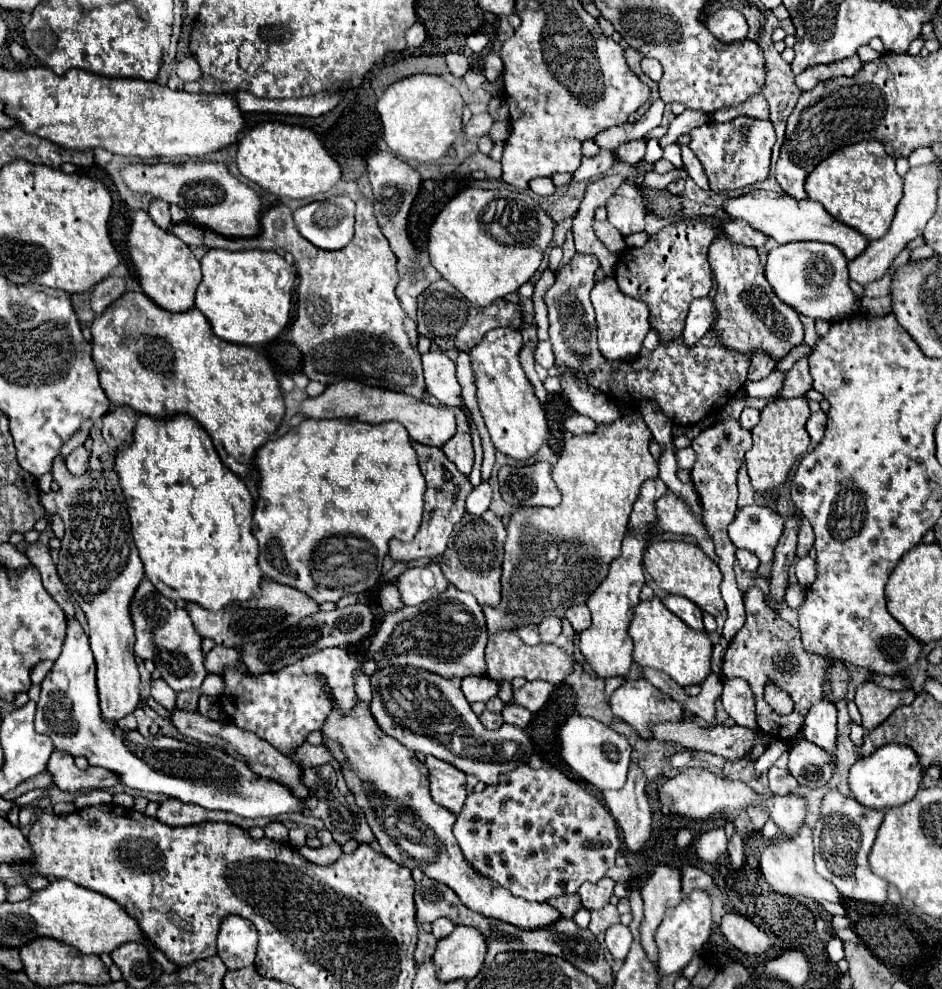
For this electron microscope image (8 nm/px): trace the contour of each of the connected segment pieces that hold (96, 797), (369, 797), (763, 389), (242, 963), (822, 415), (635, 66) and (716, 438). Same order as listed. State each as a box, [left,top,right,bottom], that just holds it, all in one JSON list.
[[73,790,112,809],[322,702,562,930],[746,372,784,398],[217,915,258,970],[806,409,827,444],[626,48,658,100],[692,418,752,640]]

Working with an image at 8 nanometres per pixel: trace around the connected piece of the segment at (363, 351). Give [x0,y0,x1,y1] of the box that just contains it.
[204,198,424,400]

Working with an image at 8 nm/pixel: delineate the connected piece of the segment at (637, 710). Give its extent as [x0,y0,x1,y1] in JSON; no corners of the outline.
[610,680,682,738]

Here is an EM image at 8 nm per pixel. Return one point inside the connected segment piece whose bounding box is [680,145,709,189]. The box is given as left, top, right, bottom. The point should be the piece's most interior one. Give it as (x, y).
(692, 165)

